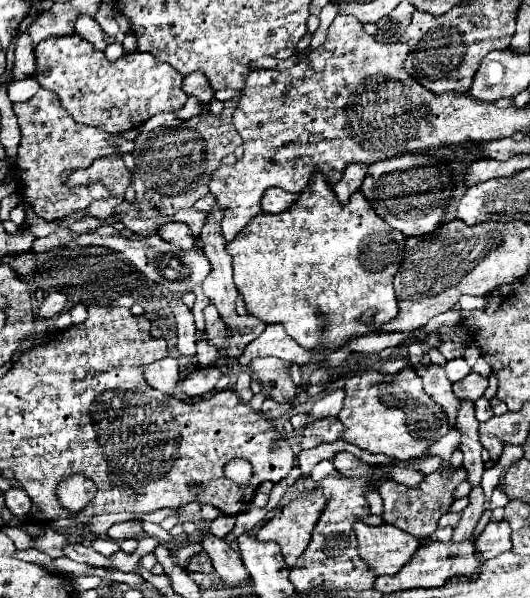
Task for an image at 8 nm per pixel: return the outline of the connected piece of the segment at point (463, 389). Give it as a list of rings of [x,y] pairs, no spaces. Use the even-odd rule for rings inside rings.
[[[469,373],[465,379],[453,383],[453,393],[465,401],[477,401],[487,389],[487,379],[479,373]]]

